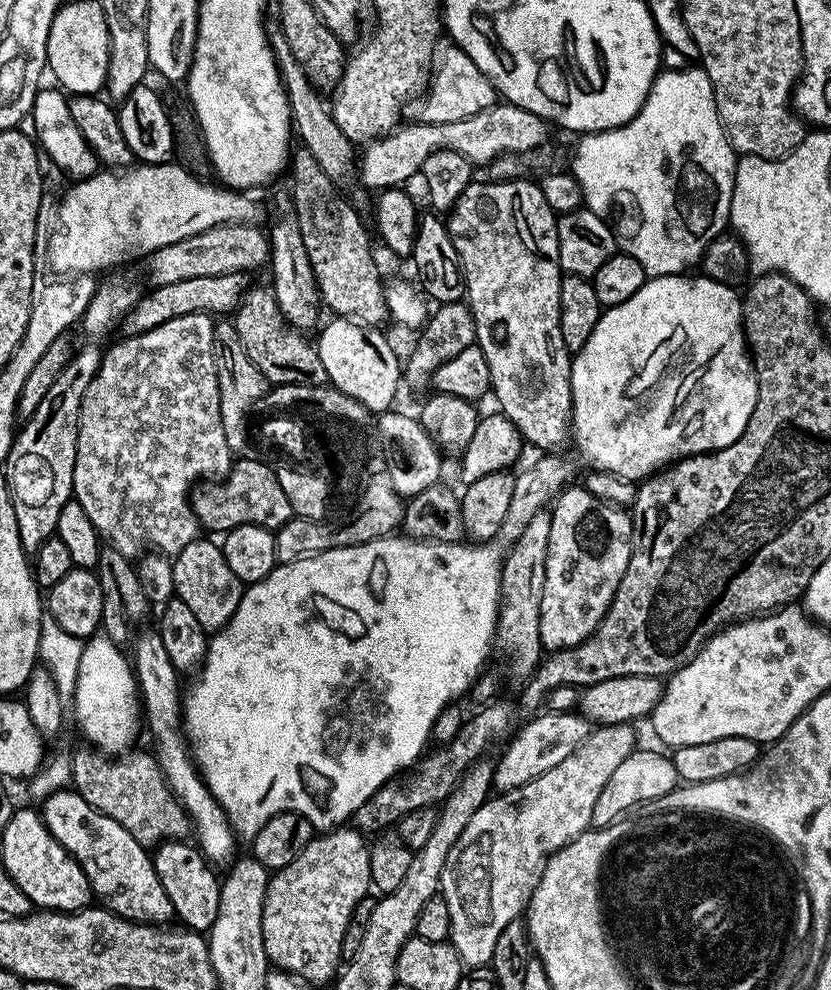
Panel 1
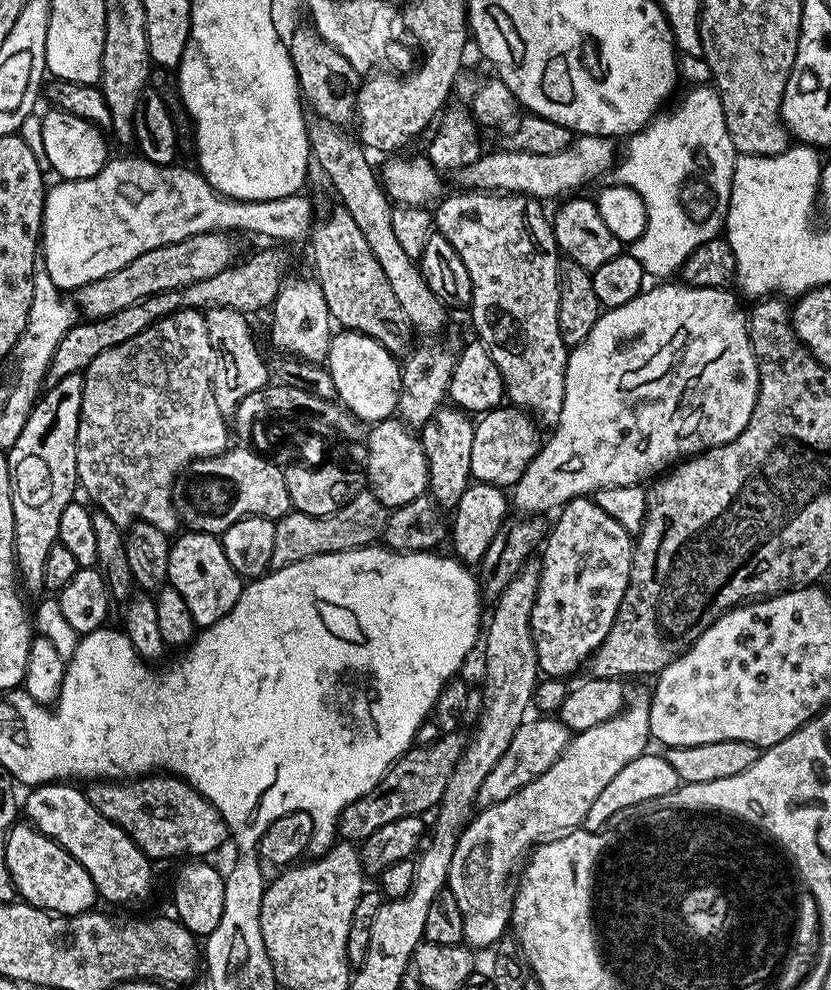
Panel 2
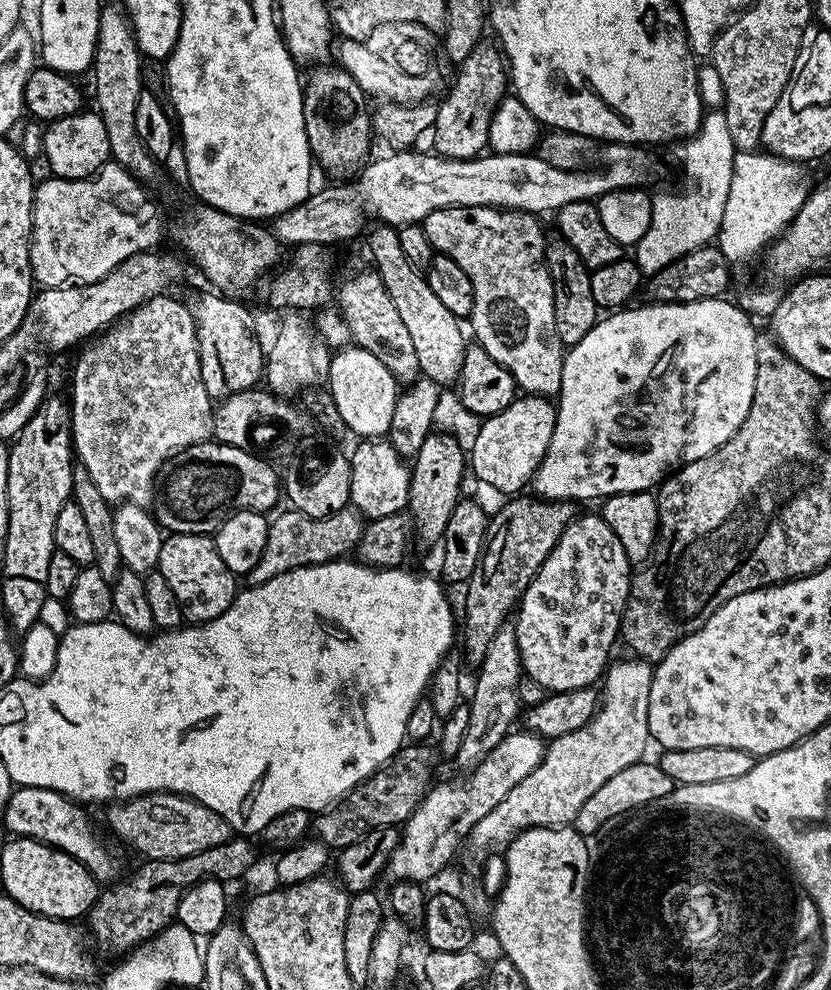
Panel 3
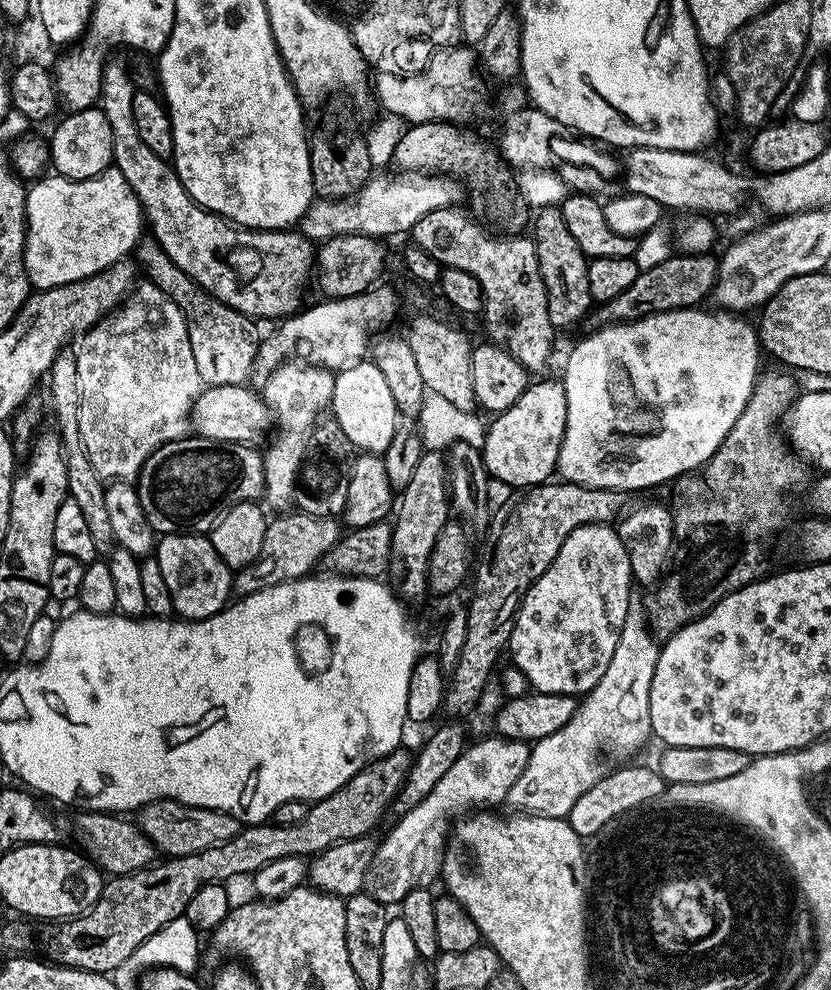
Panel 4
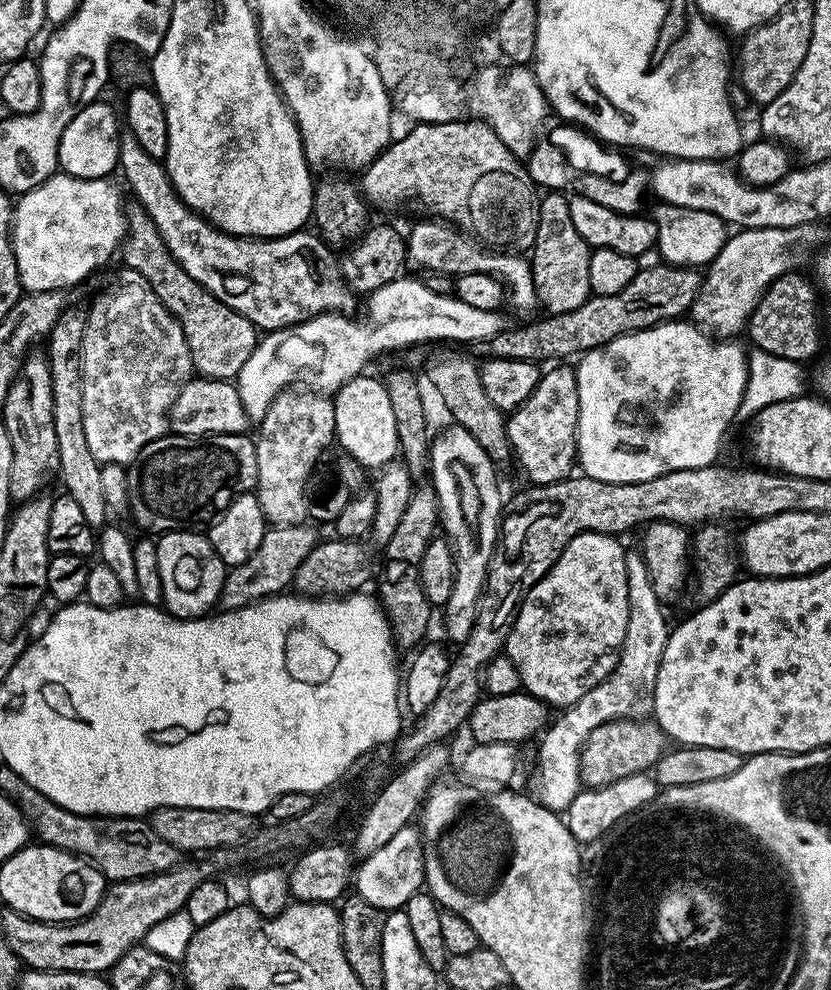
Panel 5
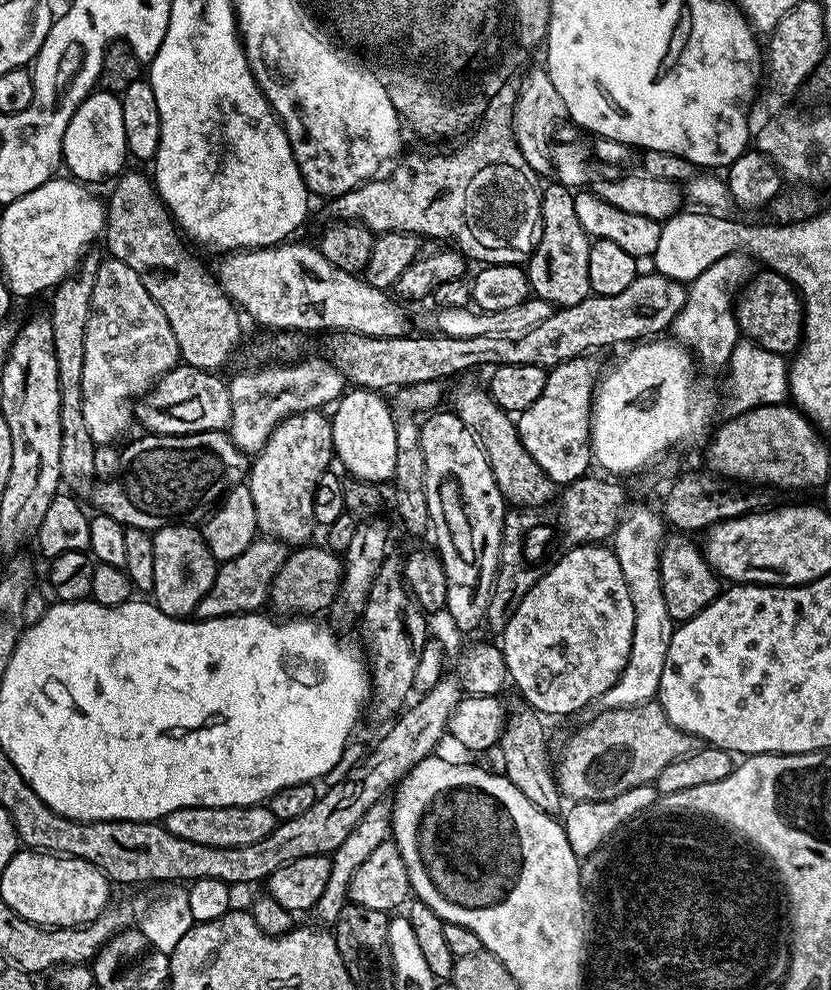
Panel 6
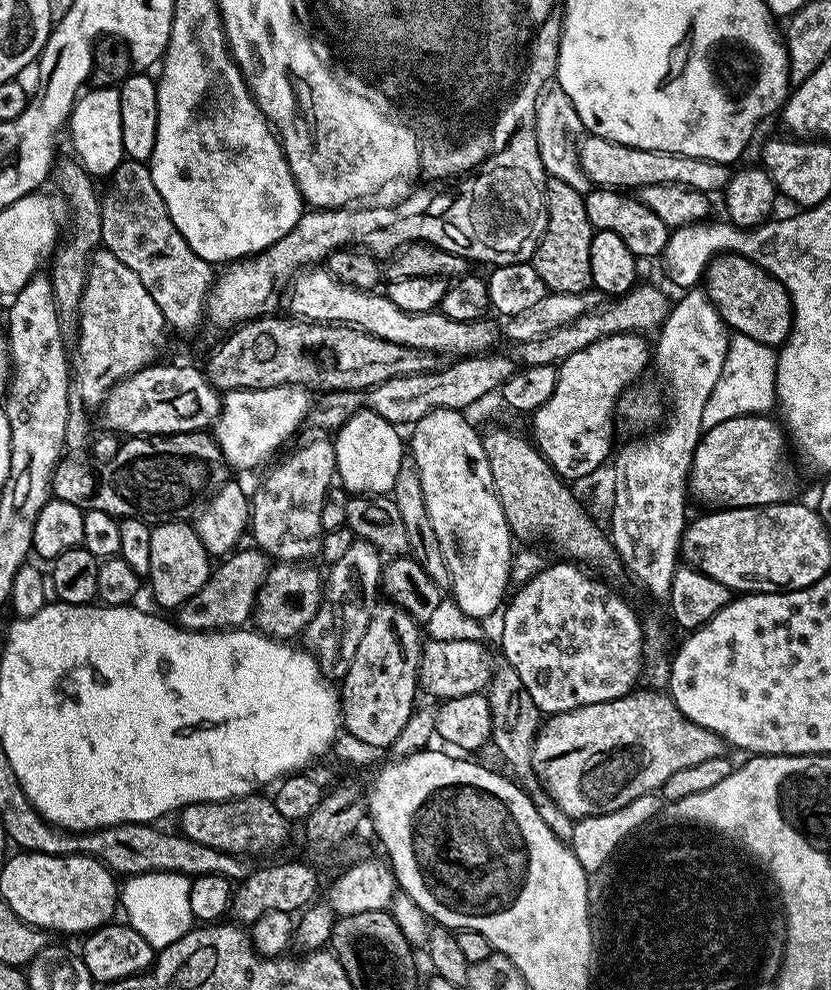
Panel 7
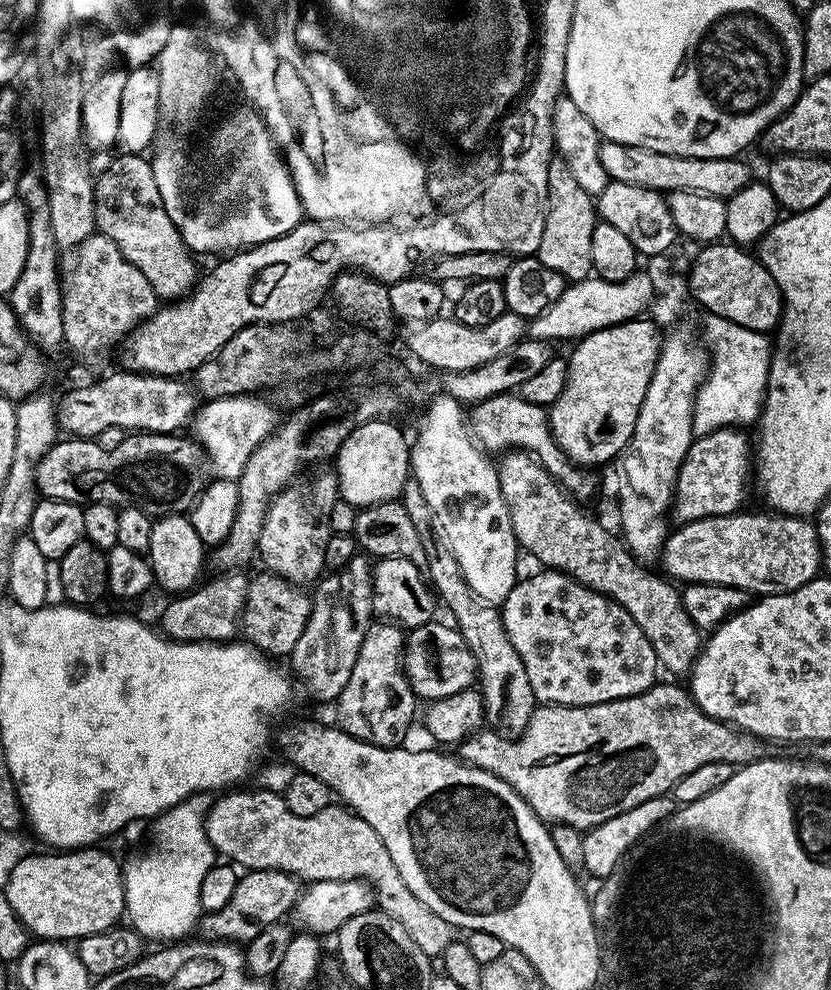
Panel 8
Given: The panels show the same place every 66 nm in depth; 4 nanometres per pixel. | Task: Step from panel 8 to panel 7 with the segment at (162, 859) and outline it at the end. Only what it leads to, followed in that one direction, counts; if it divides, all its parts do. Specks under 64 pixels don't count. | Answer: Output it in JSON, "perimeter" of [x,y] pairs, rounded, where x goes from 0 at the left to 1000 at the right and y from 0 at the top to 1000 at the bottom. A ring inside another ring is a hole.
{"perimeter":[[[177,881],[165,885],[155,885],[148,890],[142,901],[142,913],[152,924],[152,932],[176,952],[181,952],[184,960],[205,956],[205,952],[214,952],[224,942],[231,940],[233,930],[229,919],[229,895],[231,889],[218,881]]]}

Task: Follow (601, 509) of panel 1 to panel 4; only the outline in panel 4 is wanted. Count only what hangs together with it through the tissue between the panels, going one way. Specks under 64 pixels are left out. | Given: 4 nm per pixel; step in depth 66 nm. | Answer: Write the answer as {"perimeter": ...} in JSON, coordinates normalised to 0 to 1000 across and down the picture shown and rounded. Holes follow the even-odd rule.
{"perimeter":[[[706,529],[696,535],[691,535],[691,539],[686,539],[686,543],[681,543],[681,547],[676,547],[676,556],[671,556],[671,560],[667,564],[667,568],[662,568],[662,572],[653,580],[646,584],[635,594],[635,599],[626,608],[626,613],[621,615],[619,629],[616,631],[616,641],[611,643],[610,658],[616,659],[615,670],[626,675],[628,681],[635,686],[637,692],[646,699],[656,699],[657,701],[676,701],[677,703],[702,704],[720,689],[720,685],[724,685],[724,681],[729,681],[729,673],[734,673],[734,665],[739,665],[739,653],[744,653],[744,640],[748,636],[748,628],[753,628],[753,616],[758,604],[763,601],[763,585],[759,578],[758,564],[753,560],[753,552],[748,552],[748,543],[742,539],[740,532],[730,529]]]}

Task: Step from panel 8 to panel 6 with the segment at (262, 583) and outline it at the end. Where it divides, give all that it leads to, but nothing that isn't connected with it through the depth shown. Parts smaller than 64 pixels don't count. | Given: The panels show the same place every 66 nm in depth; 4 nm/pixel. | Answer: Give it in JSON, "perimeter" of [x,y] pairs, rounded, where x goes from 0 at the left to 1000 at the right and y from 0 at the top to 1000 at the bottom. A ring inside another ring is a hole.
{"perimeter":[[[361,552],[348,557],[347,566],[330,584],[323,598],[326,613],[332,613],[342,624],[375,624],[379,618],[394,619],[409,599],[409,589],[414,583],[414,567],[394,552],[375,554]]]}

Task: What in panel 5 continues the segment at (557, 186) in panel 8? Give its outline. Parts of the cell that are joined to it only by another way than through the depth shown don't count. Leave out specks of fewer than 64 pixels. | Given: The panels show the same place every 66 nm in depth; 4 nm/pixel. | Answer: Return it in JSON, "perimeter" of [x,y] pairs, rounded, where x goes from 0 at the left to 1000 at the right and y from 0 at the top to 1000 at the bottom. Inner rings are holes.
{"perimeter":[[[656,193],[649,199],[650,215],[647,216],[647,232],[645,243],[638,252],[638,266],[643,293],[649,310],[661,319],[681,317],[686,313],[696,313],[700,305],[712,298],[710,289],[710,261],[708,246],[696,236],[691,228],[691,220],[686,220],[685,199],[677,193]]]}

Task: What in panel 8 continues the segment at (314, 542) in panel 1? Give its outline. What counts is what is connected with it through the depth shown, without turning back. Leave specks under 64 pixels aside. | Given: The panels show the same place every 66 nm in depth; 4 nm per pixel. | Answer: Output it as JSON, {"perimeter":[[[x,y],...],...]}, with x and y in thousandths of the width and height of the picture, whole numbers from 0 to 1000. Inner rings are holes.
{"perimeter":[[[289,576],[271,577],[268,580],[260,580],[265,582],[248,587],[245,591],[242,589],[203,605],[207,607],[199,612],[197,619],[193,622],[191,637],[205,646],[218,646],[230,651],[262,651],[283,647],[300,588],[300,583],[292,582],[294,580]]]}

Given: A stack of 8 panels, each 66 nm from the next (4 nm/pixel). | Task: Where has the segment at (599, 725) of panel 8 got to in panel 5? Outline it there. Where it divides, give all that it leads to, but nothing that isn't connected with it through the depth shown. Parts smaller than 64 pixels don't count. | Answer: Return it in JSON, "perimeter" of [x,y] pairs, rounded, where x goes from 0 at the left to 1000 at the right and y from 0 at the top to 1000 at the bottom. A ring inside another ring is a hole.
{"perimeter":[[[780,725],[769,727],[735,727],[703,751],[698,760],[698,786],[706,795],[734,794],[748,786],[788,777],[792,766],[801,759],[801,744],[795,735]]]}

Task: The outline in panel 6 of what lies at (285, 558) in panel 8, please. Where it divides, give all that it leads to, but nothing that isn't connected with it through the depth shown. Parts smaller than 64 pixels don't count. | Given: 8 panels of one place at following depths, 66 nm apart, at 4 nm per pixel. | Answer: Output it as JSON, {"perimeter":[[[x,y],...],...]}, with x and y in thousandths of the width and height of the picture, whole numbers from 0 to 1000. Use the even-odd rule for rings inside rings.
{"perimeter":[[[385,414],[366,415],[341,423],[329,434],[319,451],[302,466],[296,483],[298,494],[306,506],[309,536],[326,544],[339,546],[348,552],[363,552],[372,548],[377,535],[380,535],[377,501],[383,483],[401,468],[403,453],[398,423]]]}

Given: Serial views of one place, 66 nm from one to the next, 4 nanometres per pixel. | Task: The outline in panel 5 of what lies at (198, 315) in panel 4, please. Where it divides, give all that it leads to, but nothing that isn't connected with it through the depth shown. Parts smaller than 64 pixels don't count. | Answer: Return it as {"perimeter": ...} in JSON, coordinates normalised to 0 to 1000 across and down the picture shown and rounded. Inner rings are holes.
{"perimeter":[[[166,205],[153,207],[153,237],[147,243],[149,255],[148,270],[155,275],[171,277],[190,297],[195,309],[205,313],[205,317],[219,329],[219,337],[226,346],[232,373],[242,381],[255,384],[283,385],[291,370],[301,362],[310,344],[310,332],[291,317],[277,313],[258,297],[253,297],[242,287],[233,285],[219,269],[205,257],[200,244],[195,244],[195,236],[190,236],[190,228],[176,216],[176,212]]]}

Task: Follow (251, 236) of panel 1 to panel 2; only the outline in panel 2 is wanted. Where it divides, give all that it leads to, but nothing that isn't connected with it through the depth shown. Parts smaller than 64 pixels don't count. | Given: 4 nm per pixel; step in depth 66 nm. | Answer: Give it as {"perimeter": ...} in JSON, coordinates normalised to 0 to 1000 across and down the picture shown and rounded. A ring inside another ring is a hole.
{"perimeter":[[[268,233],[244,234],[208,246],[177,253],[140,276],[132,276],[111,287],[99,288],[90,296],[90,306],[100,318],[102,315],[101,319],[107,324],[120,323],[161,309],[178,299],[190,298],[191,295],[197,294],[209,294],[212,291],[242,285],[243,282],[256,281],[258,278],[276,271],[276,268],[285,262],[283,248],[270,238],[273,237]]]}

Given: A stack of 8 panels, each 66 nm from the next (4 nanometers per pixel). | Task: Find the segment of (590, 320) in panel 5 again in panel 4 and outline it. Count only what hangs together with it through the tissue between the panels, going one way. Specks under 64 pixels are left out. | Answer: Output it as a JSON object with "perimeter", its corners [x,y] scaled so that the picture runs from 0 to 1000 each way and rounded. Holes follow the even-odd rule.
{"perimeter":[[[857,255],[845,257],[810,257],[801,260],[792,269],[770,275],[755,293],[748,293],[744,301],[734,301],[721,308],[715,315],[718,328],[750,327],[758,323],[771,323],[793,315],[836,311],[856,300],[864,281],[865,262]]]}

